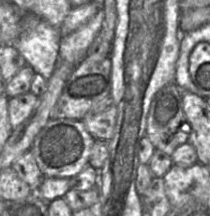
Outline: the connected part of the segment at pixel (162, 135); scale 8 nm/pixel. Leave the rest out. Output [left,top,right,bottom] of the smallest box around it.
[145,82,189,156]

